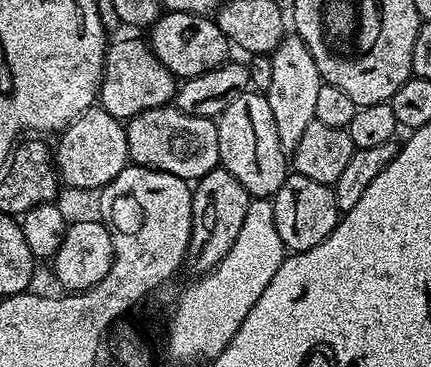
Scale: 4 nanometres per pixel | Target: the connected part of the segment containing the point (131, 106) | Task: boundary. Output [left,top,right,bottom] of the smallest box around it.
[99,40,178,122]

